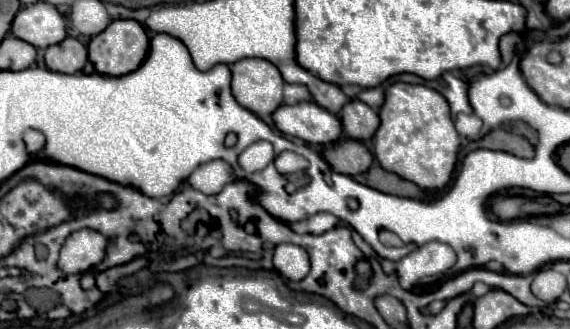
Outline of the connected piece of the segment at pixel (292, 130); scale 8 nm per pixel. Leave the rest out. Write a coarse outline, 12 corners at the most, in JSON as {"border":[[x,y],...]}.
{"border":[[314,101],[280,105],[272,121],[284,135],[328,145],[340,139],[336,115]]}

